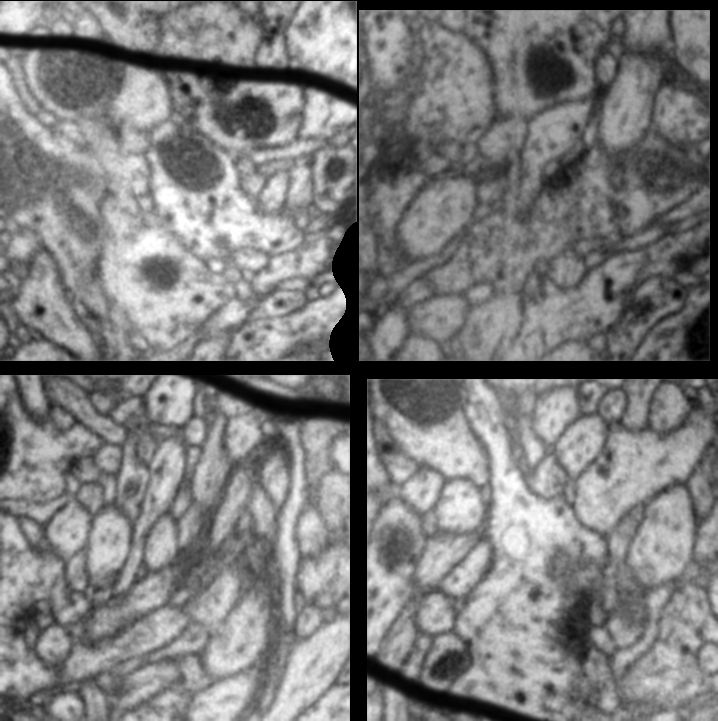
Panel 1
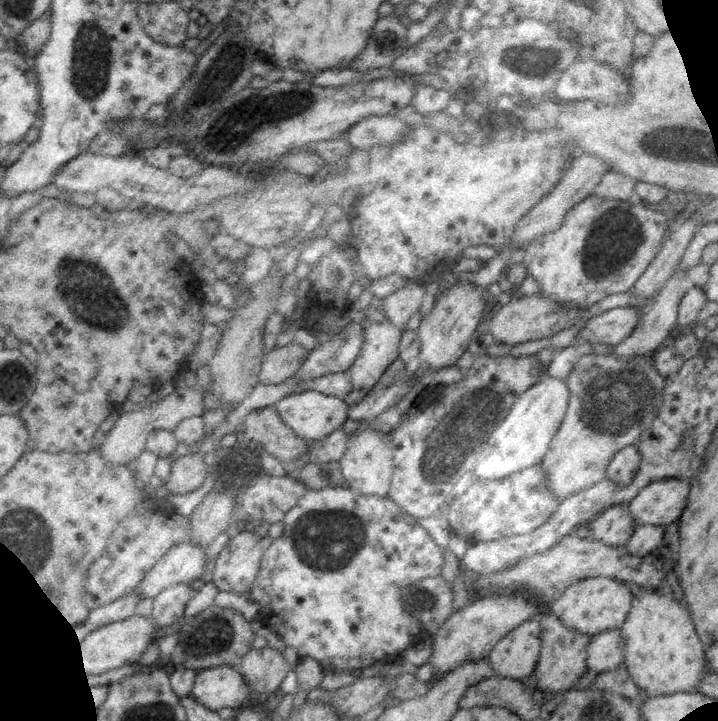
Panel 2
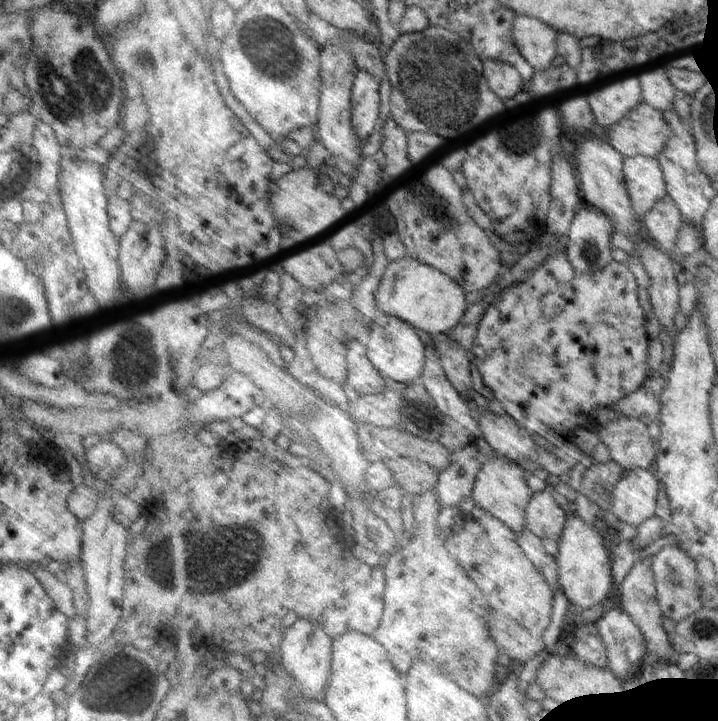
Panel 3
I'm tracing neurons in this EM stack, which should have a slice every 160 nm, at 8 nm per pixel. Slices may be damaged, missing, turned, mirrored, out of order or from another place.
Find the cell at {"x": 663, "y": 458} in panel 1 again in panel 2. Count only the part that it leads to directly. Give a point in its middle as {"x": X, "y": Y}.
{"x": 611, "y": 402}

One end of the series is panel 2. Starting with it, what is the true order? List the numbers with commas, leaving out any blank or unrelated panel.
2, 3, 1

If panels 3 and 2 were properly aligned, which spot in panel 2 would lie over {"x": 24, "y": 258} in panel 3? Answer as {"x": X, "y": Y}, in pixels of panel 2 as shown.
{"x": 377, "y": 22}

